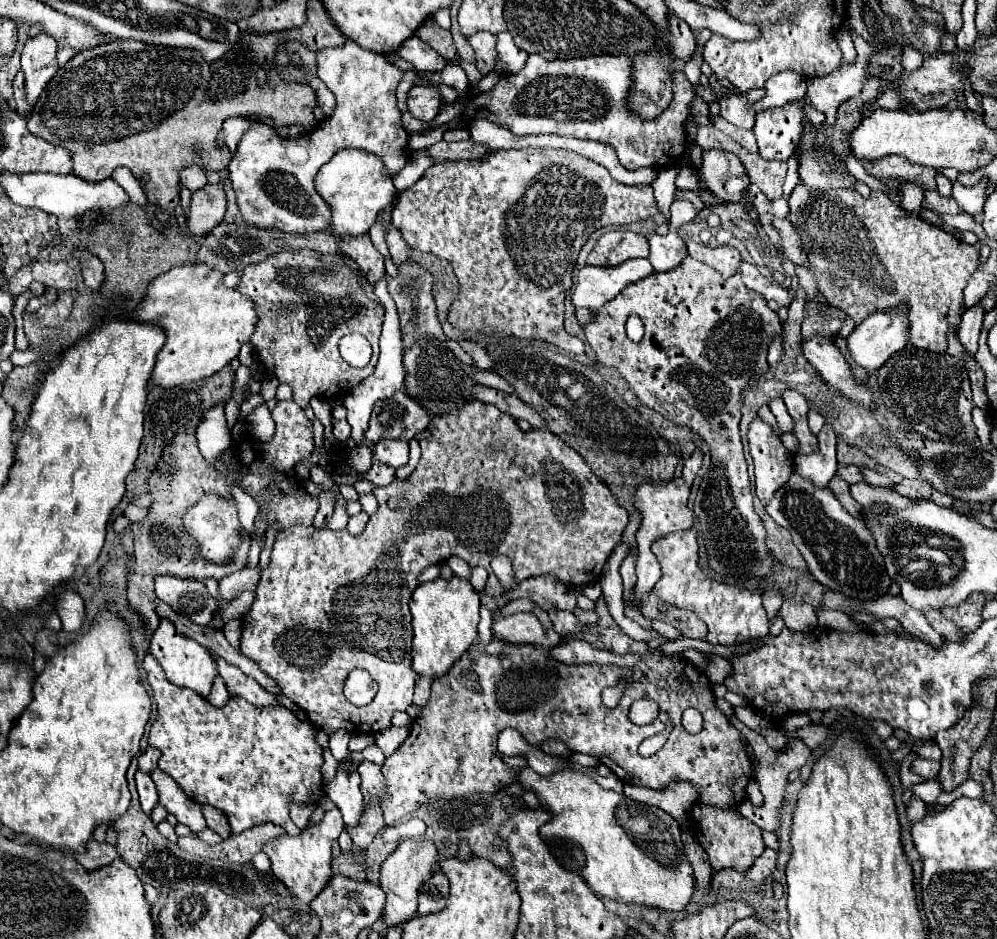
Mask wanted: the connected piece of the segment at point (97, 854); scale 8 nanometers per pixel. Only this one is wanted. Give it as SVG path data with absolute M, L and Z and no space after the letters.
M90 840L90 848L86 850L86 854L76 856L76 860L86 868L86 870L98 870L104 868L106 864L112 864L112 860L116 860L120 854L116 850L116 846L112 844L100 844L96 840Z

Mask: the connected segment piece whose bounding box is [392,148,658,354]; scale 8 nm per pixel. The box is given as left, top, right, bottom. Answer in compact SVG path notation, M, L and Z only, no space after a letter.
M522 148L522 150L494 150L480 160L446 162L440 166L430 166L424 172L424 176L412 188L404 190L398 196L394 210L392 210L392 224L402 232L402 238L410 244L410 248L416 248L420 252L430 252L430 254L444 258L452 264L454 274L460 282L460 294L450 306L448 322L456 330L470 332L470 334L482 334L482 336L498 334L500 338L514 336L514 338L522 338L522 340L544 340L544 342L550 342L556 348L560 348L560 352L584 354L584 342L576 336L570 336L562 326L564 298L566 298L568 290L572 288L572 270L576 266L578 252L594 230L608 226L608 224L632 224L632 222L644 220L644 218L654 216L654 214L658 214L658 208L656 208L656 200L654 200L650 184L634 184L634 186L620 184L620 182L612 180L612 176L608 174L608 170L604 166L600 166L588 158L582 158L574 152L554 150L554 148Z

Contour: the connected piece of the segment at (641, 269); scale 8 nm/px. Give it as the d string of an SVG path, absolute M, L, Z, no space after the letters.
M637 258L620 264L618 268L584 266L578 272L578 284L572 296L574 306L598 310L604 302L618 296L628 284L642 280L654 272L648 259Z

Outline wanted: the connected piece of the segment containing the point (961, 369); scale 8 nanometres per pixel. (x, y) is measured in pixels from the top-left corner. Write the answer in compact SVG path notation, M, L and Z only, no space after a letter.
M908 346L882 364L876 382L880 384L878 396L886 408L924 438L948 438L956 444L976 442L976 426L972 422L972 388L964 360Z

